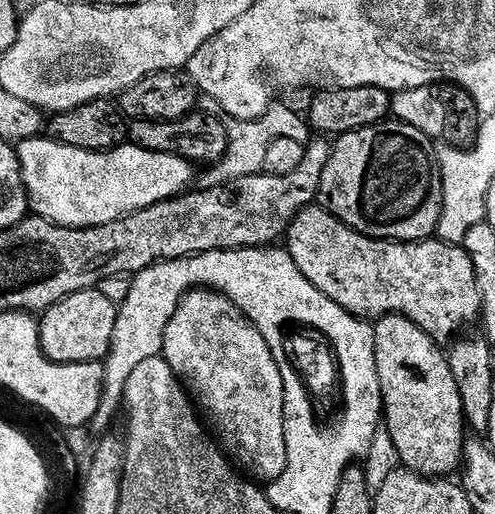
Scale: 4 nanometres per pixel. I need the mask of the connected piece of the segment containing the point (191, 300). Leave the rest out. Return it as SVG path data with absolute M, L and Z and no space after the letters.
M195 287L182 298L167 325L161 356L166 358L175 375L188 386L201 412L218 424L223 437L221 440L230 444L229 452L235 458L238 456L252 472L278 479L286 463L284 380L273 351L258 326L225 293L210 287Z

